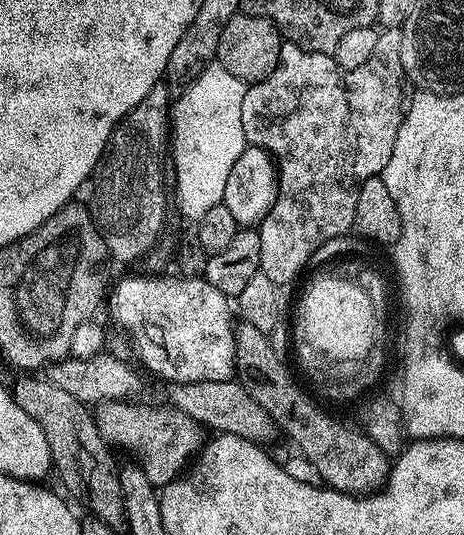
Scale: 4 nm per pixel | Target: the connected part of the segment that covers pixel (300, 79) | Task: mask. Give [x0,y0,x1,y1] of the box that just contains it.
[240,29,404,281]

